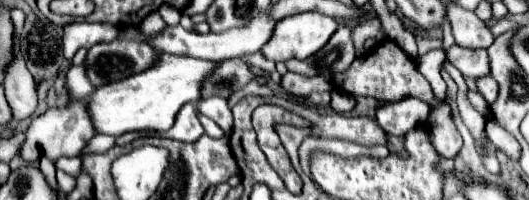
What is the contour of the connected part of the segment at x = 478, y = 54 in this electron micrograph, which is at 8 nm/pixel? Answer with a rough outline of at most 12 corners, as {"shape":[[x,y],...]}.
{"shape":[[461,46],[447,50],[447,60],[463,74],[489,74],[487,50]]}

